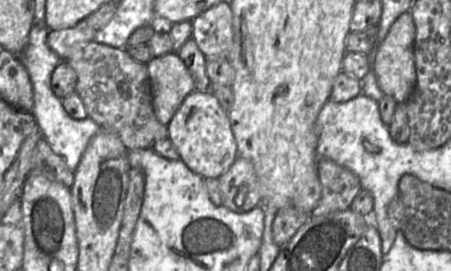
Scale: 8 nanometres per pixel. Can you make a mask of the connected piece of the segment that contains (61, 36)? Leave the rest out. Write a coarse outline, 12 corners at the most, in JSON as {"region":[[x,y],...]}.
{"region":[[82,20],[50,31],[49,48],[62,61],[94,40],[96,30]]}

